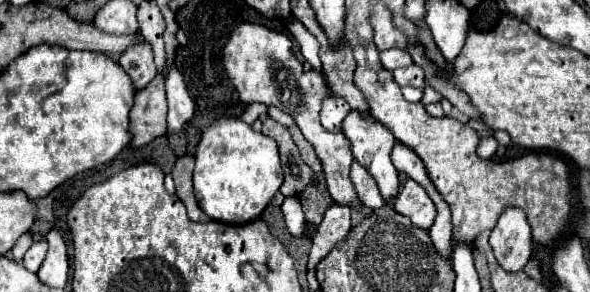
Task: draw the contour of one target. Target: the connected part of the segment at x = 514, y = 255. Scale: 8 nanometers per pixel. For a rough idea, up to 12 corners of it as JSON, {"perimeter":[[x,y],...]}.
{"perimeter":[[506,208],[490,234],[498,264],[520,272],[532,256],[526,214]]}

